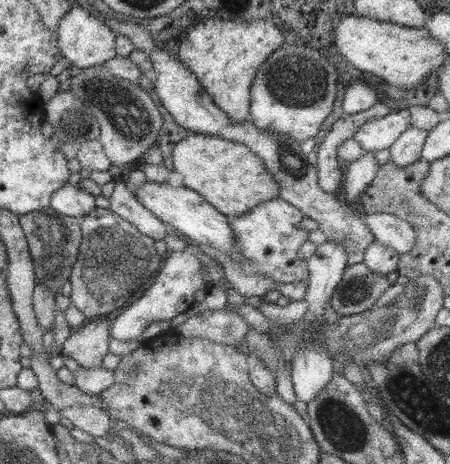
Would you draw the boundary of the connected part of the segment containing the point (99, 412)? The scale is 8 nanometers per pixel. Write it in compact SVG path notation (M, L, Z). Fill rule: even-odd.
M76 405L61 410L62 416L69 418L76 428L92 435L95 438L102 438L108 435L110 427L114 426L106 411L94 405Z

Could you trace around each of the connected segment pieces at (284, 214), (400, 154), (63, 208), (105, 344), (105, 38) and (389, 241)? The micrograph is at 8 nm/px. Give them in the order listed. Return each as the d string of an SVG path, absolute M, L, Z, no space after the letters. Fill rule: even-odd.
M279 196L257 204L243 215L229 217L236 246L240 246L241 261L248 264L254 273L266 274L276 282L290 284L294 281L308 280L310 272L307 255L298 252L300 246L308 239L309 231L302 228L304 217L306 216L299 208Z
M416 127L406 129L389 148L390 160L398 167L406 167L421 158L425 146L424 138L429 132Z
M67 183L52 194L51 207L68 216L83 217L96 209L95 199L96 196L84 188Z
M108 316L87 320L72 331L59 353L76 360L85 370L102 367L104 357L110 352L112 324L113 320Z
M76 3L62 17L56 32L61 56L67 58L73 66L82 69L92 68L104 64L106 60L118 55L116 52L116 33L106 24L102 17L90 15L89 11L84 10Z
M390 213L363 215L375 240L394 248L399 255L405 255L415 245L415 230L412 225Z

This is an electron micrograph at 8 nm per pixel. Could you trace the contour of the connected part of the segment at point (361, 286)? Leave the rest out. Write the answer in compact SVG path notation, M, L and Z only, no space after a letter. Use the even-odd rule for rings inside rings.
M364 261L348 265L329 304L340 316L356 315L369 310L388 287L386 275L372 272Z

